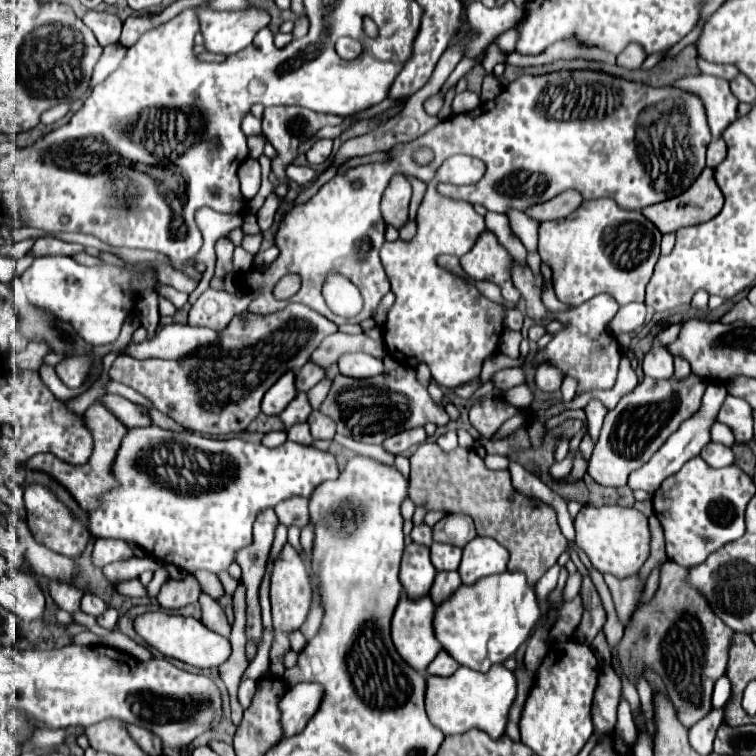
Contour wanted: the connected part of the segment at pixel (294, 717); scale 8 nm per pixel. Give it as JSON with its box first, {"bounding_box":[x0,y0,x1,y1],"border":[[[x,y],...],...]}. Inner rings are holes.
{"bounding_box":[278,683,322,739],"border":[[[298,683],[290,687],[278,703],[278,709],[282,713],[280,717],[282,739],[298,735],[316,713],[320,701],[322,701],[322,685],[318,683]]]}

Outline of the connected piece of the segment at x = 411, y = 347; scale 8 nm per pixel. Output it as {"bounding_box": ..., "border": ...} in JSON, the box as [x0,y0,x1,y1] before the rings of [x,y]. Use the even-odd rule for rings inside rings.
{"bounding_box":[380,181,504,389],"border":[[[428,181],[424,199],[418,205],[416,223],[418,233],[412,241],[386,241],[380,249],[380,259],[396,297],[386,313],[384,343],[388,353],[400,363],[406,359],[424,361],[438,385],[456,389],[476,379],[484,359],[498,349],[504,305],[488,301],[476,285],[446,271],[436,259],[438,255],[460,257],[468,253],[484,231],[484,221],[468,201],[444,197],[436,191],[436,183]],[[448,323],[456,323],[452,333]]]}

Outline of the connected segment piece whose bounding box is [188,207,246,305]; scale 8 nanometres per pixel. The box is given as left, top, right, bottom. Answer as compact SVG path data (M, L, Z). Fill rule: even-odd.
M202 207L198 213L196 213L196 223L204 235L204 247L200 249L196 261L202 261L208 265L206 273L204 273L204 279L200 281L196 287L196 291L193 291L188 298L188 302L193 305L198 297L202 294L202 291L206 291L209 288L210 279L214 275L214 261L216 261L216 255L214 255L214 243L228 235L232 229L236 229L242 221L244 221L244 213L216 213L208 207Z

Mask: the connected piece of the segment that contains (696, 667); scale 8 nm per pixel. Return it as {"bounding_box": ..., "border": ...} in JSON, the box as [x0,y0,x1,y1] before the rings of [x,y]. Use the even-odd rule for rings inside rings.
{"bounding_box":[618,563,734,727],"border":[[[664,563],[656,595],[636,611],[624,629],[618,655],[628,679],[630,667],[638,671],[642,671],[642,667],[652,667],[662,677],[666,693],[678,711],[678,719],[684,727],[692,727],[712,711],[712,689],[716,679],[726,671],[732,633],[734,631],[712,613],[706,599],[686,585],[686,569],[674,563]]]}

